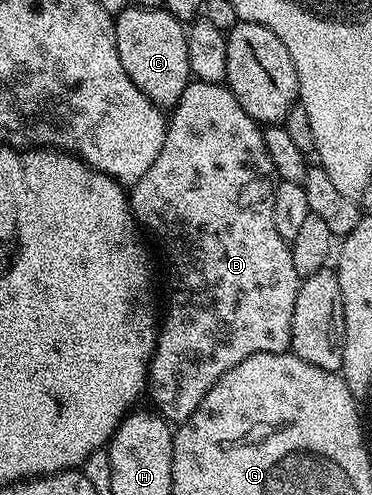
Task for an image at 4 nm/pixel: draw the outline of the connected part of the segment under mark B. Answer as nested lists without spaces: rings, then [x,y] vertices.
[[[191,80],[181,87],[181,99],[172,107],[165,127],[165,139],[159,156],[155,156],[155,164],[143,172],[140,180],[132,183],[131,193],[128,195],[129,209],[133,217],[142,227],[145,226],[157,237],[159,245],[165,249],[165,258],[169,261],[169,307],[159,322],[157,331],[157,346],[153,350],[153,359],[149,362],[149,377],[147,379],[148,397],[153,397],[152,405],[156,413],[173,424],[180,424],[203,404],[203,396],[211,392],[215,380],[223,372],[235,368],[239,360],[247,360],[247,356],[255,356],[259,352],[286,353],[291,347],[291,312],[295,312],[295,296],[301,287],[301,279],[295,272],[295,264],[291,261],[290,243],[279,236],[275,229],[275,175],[271,156],[267,156],[267,144],[262,127],[254,118],[247,116],[243,108],[239,108],[239,100],[229,91],[228,85],[220,82],[198,82]]]

